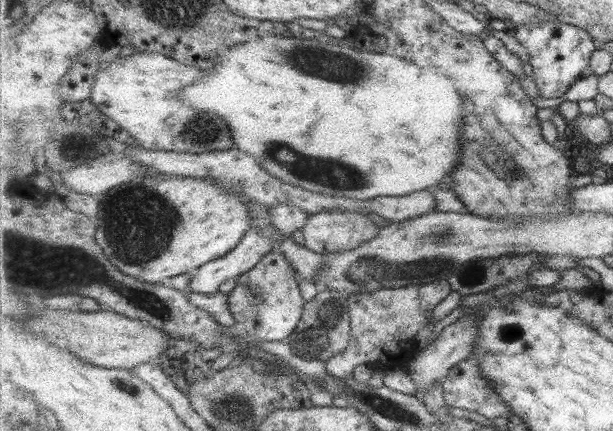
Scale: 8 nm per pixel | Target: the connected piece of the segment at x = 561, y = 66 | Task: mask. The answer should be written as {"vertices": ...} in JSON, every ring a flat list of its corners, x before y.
{"vertices":[[540,18,531,24,516,26,514,34,517,41,526,48,530,56,535,83,540,96,559,98,567,92,567,88,577,82,589,71,592,54,597,50,597,41,577,25,567,24,559,20,541,21]]}

